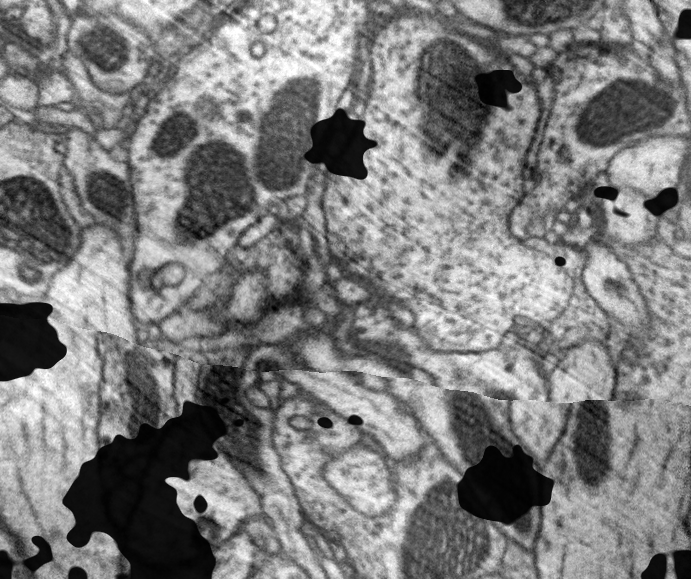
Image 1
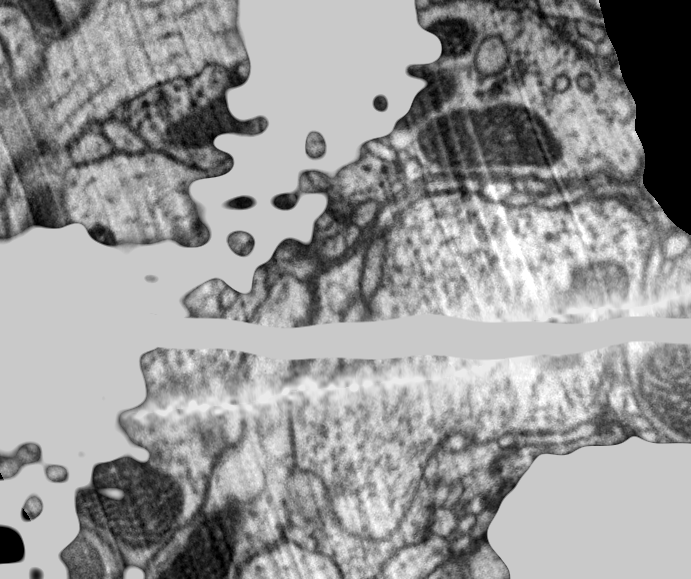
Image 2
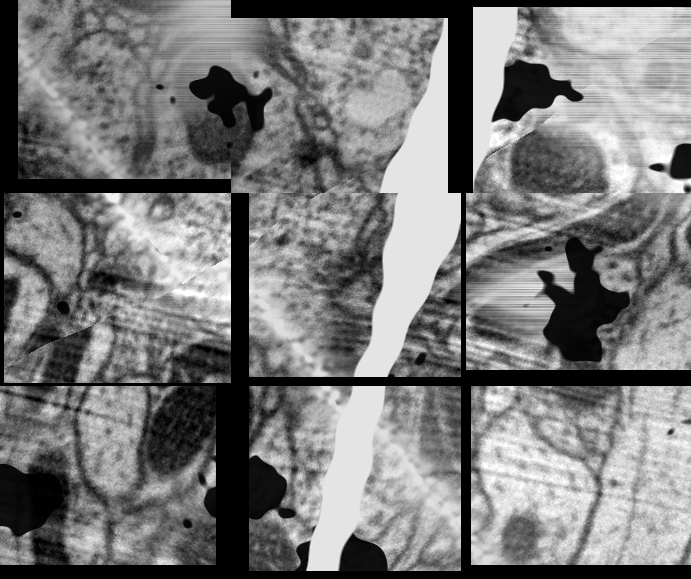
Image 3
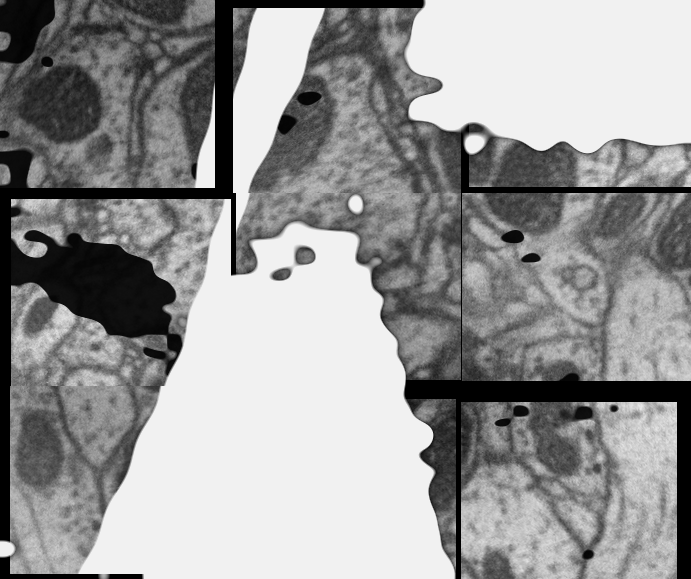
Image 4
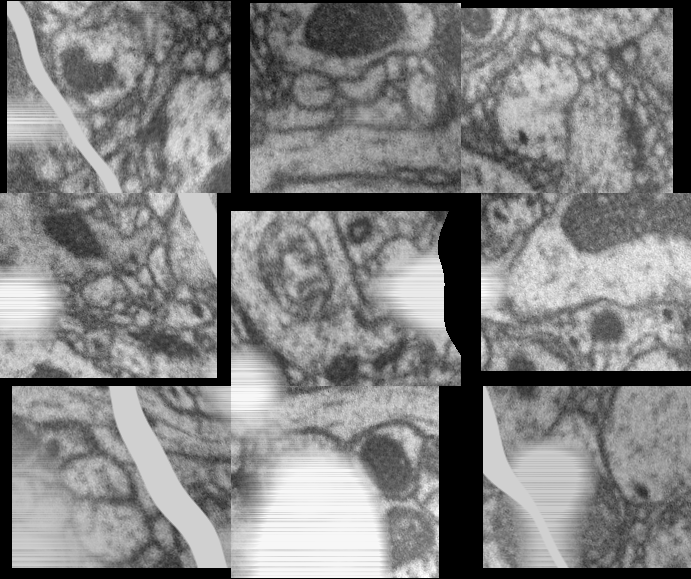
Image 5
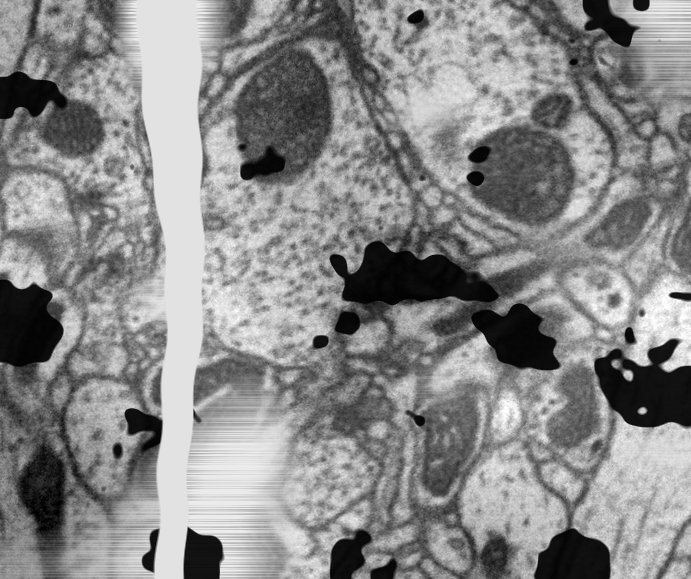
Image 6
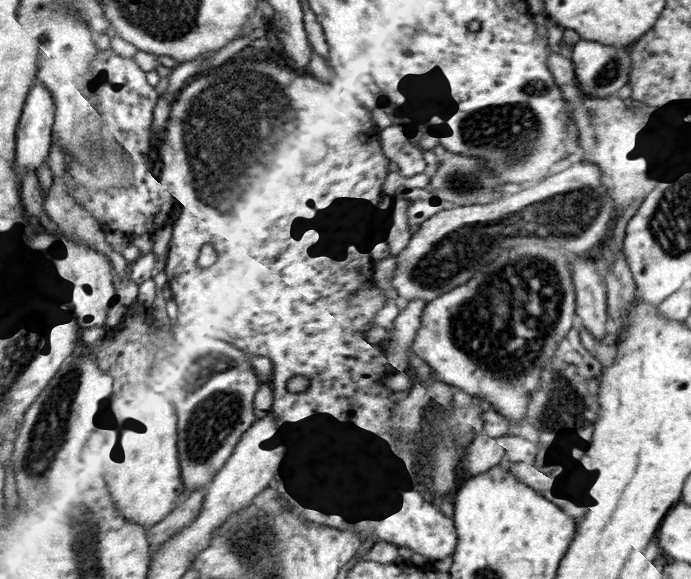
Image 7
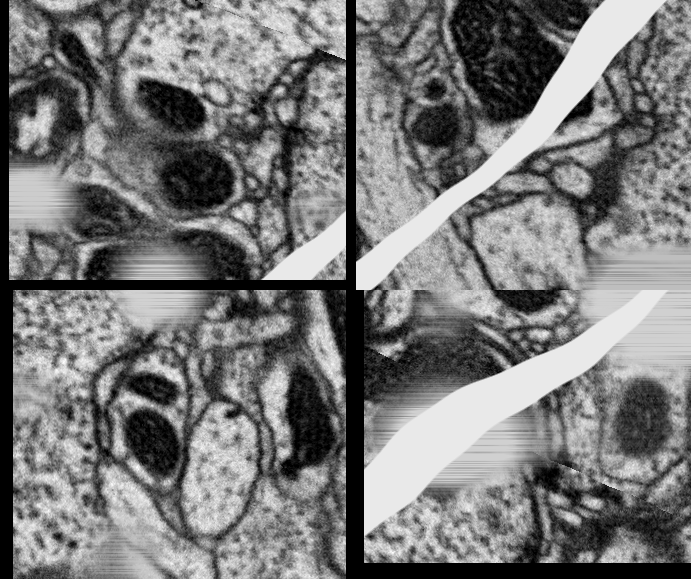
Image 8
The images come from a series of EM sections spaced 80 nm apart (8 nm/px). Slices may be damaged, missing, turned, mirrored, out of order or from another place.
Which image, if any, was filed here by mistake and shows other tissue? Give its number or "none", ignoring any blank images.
5

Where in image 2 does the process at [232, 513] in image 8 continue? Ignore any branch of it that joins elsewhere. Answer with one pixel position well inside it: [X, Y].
[284, 578]

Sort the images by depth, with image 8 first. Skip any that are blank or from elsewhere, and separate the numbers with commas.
8, 7, 3, 6, 4, 1, 2

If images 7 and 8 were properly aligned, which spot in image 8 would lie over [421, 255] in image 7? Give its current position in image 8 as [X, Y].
[247, 263]

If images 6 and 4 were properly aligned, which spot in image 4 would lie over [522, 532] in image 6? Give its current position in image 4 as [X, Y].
[532, 562]

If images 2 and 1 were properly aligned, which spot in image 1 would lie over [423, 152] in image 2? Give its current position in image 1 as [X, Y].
[280, 191]

